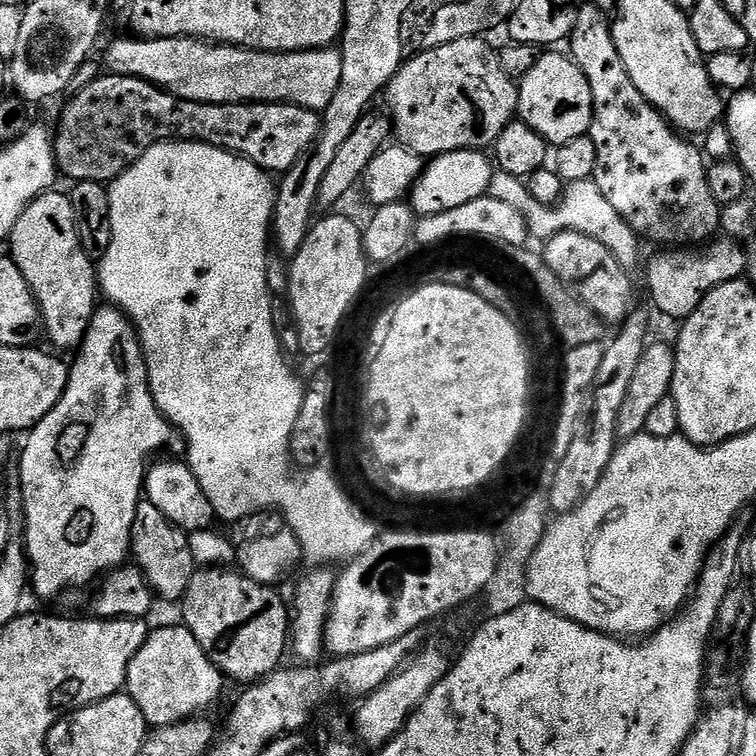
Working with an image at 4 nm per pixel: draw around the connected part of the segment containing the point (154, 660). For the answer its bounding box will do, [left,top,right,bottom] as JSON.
[126,623,226,728]

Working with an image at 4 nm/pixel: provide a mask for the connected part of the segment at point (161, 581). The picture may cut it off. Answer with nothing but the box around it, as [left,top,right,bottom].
[130,498,198,601]

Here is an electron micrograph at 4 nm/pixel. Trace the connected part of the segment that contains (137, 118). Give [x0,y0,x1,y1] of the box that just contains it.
[54,74,321,185]

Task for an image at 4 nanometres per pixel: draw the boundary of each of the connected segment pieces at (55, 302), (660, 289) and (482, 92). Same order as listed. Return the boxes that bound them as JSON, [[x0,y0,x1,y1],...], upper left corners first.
[[12,190,98,349],[648,238,747,320],[386,36,520,158]]

